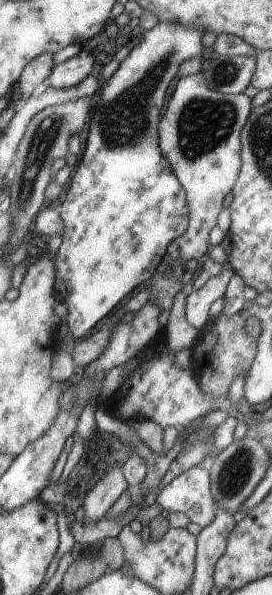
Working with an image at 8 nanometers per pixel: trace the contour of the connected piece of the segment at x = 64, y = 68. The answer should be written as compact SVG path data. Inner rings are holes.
M81 50L65 62L56 64L46 82L51 87L66 89L80 83L93 70L95 58L89 50Z

